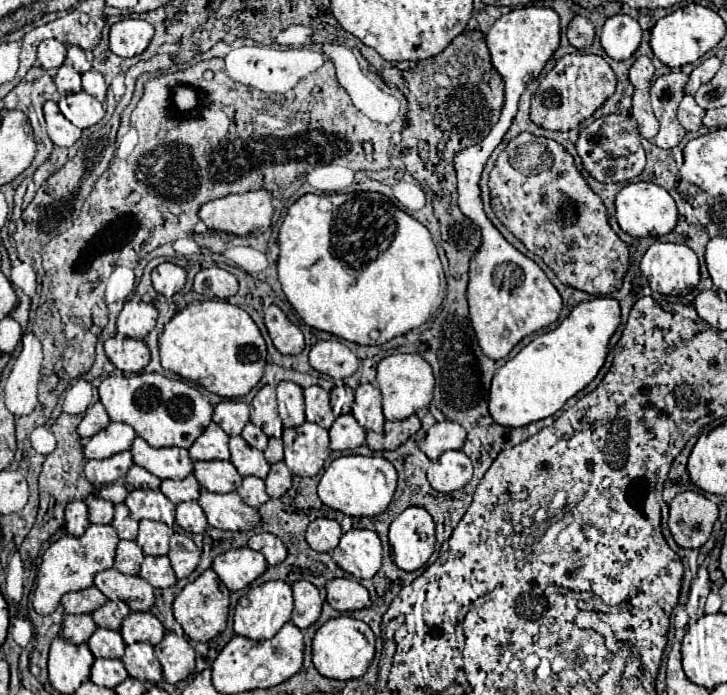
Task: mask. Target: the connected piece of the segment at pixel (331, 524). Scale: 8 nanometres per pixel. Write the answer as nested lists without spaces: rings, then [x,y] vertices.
[[[320,517],[306,529],[306,541],[314,551],[332,551],[342,537],[340,523],[336,519]]]

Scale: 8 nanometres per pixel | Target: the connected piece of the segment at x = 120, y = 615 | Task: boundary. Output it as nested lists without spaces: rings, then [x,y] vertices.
[[[108,601],[100,609],[96,609],[92,613],[92,617],[94,617],[94,621],[96,621],[98,627],[104,627],[104,629],[120,629],[120,625],[122,625],[122,621],[124,621],[124,617],[128,613],[130,613],[130,609],[126,607],[126,603],[122,603],[122,601],[118,601],[118,603]]]

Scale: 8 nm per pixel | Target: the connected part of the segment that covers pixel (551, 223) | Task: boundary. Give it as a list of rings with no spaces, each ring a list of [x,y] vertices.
[[[518,135],[498,157],[490,173],[490,191],[492,209],[498,219],[528,251],[536,253],[564,285],[590,295],[608,295],[622,287],[622,279],[628,271],[628,247],[626,243],[614,247],[620,237],[608,223],[602,199],[590,189],[572,155],[562,145],[551,139]]]

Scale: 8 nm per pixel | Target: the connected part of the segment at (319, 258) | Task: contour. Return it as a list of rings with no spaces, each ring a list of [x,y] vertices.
[[[334,193],[334,195],[304,195],[300,197],[290,209],[288,215],[280,227],[278,235],[278,245],[280,245],[280,257],[278,257],[278,275],[282,283],[282,291],[286,299],[292,303],[292,307],[298,311],[298,315],[304,319],[306,325],[328,331],[340,339],[358,343],[358,345],[382,345],[398,335],[404,335],[422,323],[426,323],[432,315],[442,306],[445,294],[447,292],[446,277],[444,274],[436,245],[428,233],[428,229],[412,219],[408,213],[398,209],[390,199],[386,199],[380,193]]]

